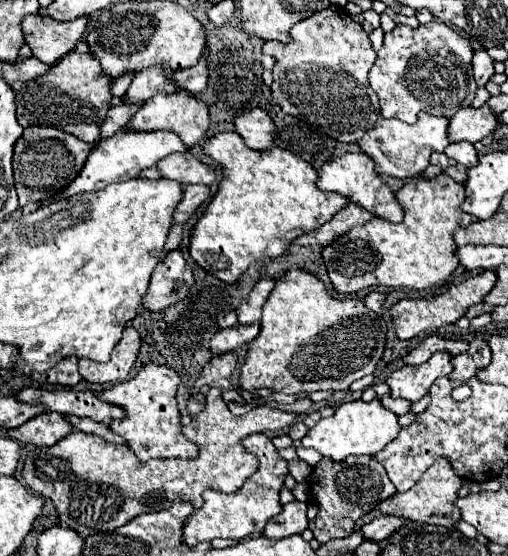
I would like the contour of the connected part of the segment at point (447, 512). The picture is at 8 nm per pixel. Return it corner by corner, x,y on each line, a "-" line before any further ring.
437,459
423,473
423,477
413,485
413,489
409,489
405,493
395,493
391,499
379,503
371,511
371,519
369,519
369,515
365,515
357,523
361,525
361,523
373,521
375,517
397,515
397,517
405,517
405,519
411,519
411,521
417,521
417,523
429,523
429,525
445,525
445,527
449,527
449,525
453,525
453,523
457,523
461,519
461,513
459,513
457,505
453,505
461,487
463,487
463,479
459,479
459,475
453,471
451,461
449,459

